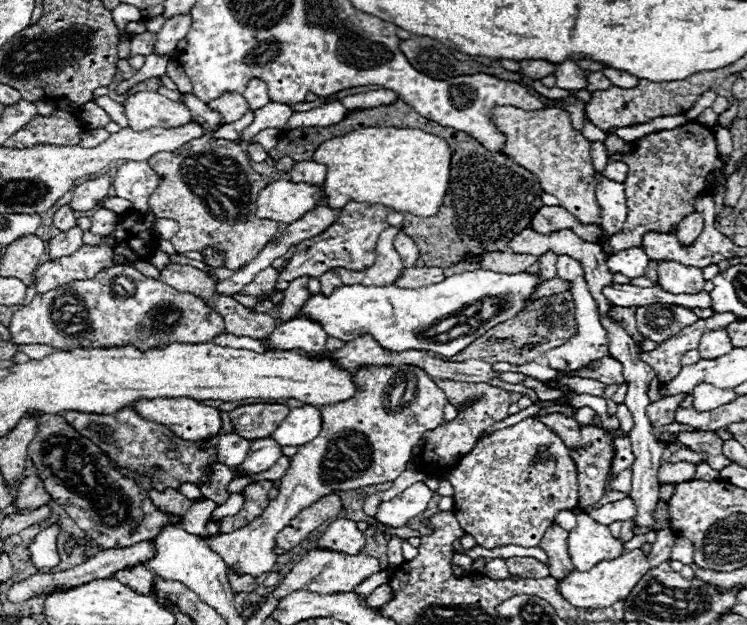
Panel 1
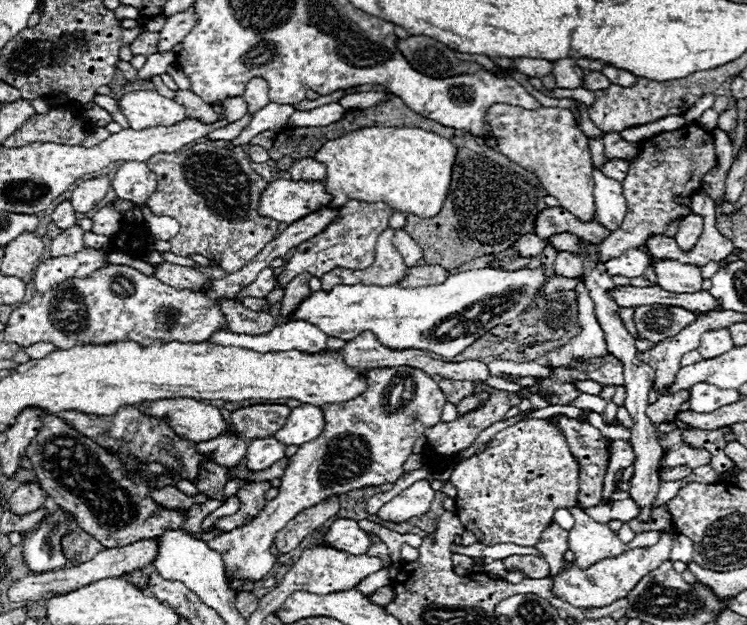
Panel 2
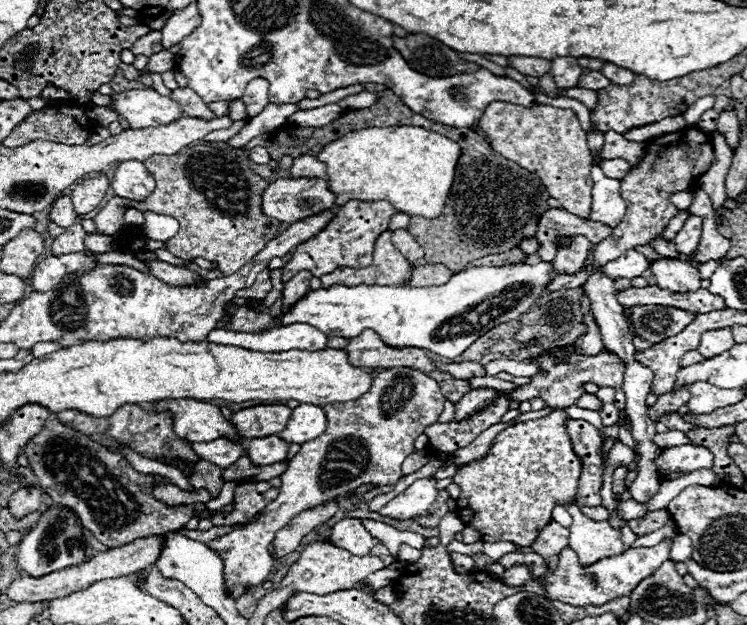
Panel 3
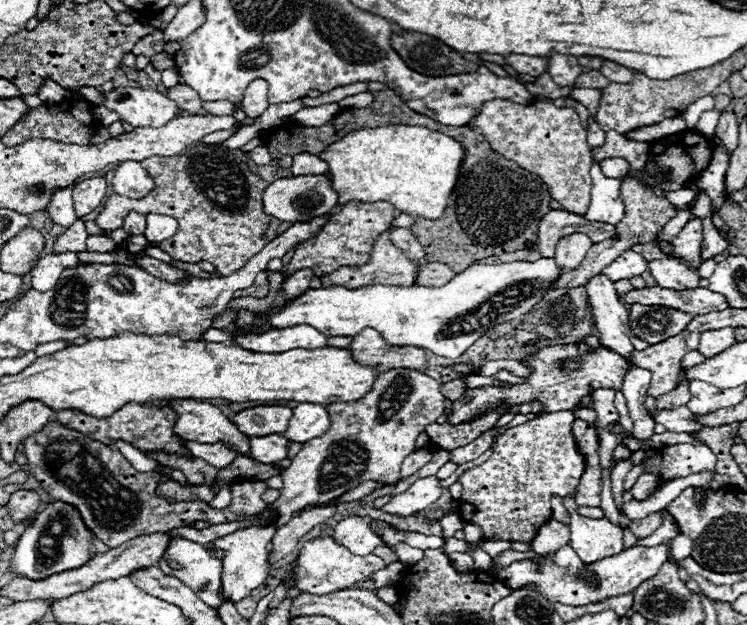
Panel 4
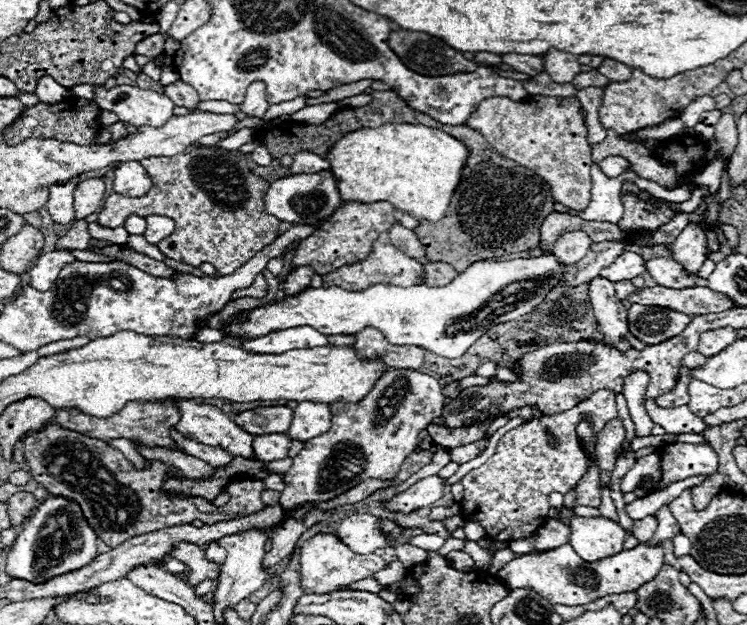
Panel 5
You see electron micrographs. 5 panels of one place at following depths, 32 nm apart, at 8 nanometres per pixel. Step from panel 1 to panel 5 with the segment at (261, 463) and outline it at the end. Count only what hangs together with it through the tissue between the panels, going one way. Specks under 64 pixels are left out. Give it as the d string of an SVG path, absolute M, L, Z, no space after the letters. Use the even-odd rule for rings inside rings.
M266 434L266 436L254 436L252 450L254 458L260 462L274 462L288 456L292 440L288 440L286 434Z

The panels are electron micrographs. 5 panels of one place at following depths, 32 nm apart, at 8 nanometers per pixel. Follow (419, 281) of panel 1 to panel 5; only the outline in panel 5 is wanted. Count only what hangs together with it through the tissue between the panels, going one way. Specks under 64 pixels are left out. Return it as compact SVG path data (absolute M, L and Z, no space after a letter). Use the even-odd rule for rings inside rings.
M428 262L428 264L424 264L422 284L428 284L428 286L446 286L456 276L458 276L458 272L450 264L444 264L444 262Z

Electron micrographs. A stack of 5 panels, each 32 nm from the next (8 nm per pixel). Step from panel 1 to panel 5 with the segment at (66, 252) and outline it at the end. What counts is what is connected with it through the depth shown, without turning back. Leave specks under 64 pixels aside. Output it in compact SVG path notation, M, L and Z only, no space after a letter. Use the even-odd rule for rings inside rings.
M76 220L70 224L70 230L58 238L56 250L86 250L88 248L88 222Z

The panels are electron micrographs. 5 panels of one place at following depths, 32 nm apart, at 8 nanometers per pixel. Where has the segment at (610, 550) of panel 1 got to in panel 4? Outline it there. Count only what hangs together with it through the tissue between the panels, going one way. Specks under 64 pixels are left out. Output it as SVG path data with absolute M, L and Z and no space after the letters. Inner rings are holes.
M574 496L563 500L563 505L572 516L570 522L570 546L586 564L596 560L620 554L622 546L622 528L614 526L608 518L594 520L578 514Z

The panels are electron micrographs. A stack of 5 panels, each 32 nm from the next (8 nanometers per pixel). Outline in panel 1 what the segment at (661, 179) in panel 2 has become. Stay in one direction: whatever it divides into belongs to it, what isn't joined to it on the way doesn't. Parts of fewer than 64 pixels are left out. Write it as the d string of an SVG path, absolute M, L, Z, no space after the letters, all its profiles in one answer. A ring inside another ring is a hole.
M686 122L676 130L662 130L642 136L632 142L630 154L612 154L610 160L624 160L628 164L628 180L624 182L628 218L620 234L612 236L610 242L602 244L608 256L632 248L642 246L642 236L646 232L672 232L680 224L680 220L694 210L694 200L700 194L708 194L710 184L706 180L708 174L714 174L724 168L724 160L716 148L716 136L710 128L700 122Z

